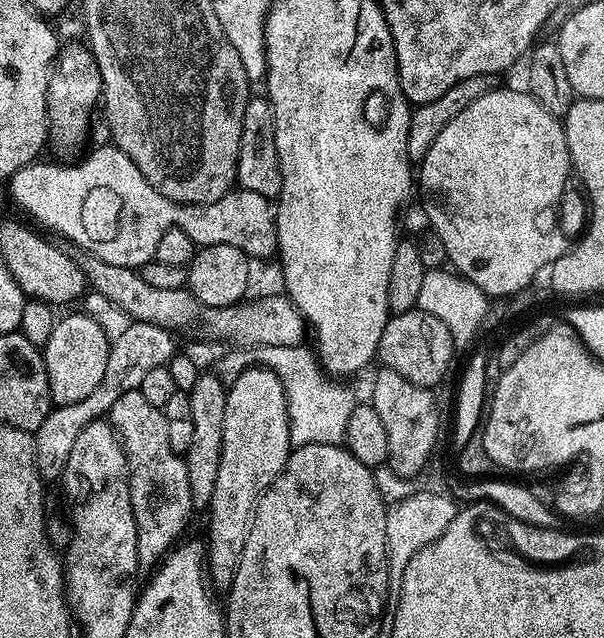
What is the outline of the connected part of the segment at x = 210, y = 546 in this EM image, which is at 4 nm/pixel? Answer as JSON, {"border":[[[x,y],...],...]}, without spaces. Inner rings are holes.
{"border":[[[262,366],[246,368],[241,375],[230,381],[225,402],[225,422],[221,438],[221,466],[217,466],[217,487],[213,490],[213,498],[209,505],[211,521],[207,524],[207,571],[209,580],[216,589],[230,589],[233,578],[237,574],[237,566],[241,558],[241,550],[245,550],[245,542],[249,538],[251,518],[255,514],[255,506],[263,491],[281,474],[285,462],[293,451],[289,434],[289,410],[285,398],[285,386],[281,386],[281,378],[273,370]]]}

